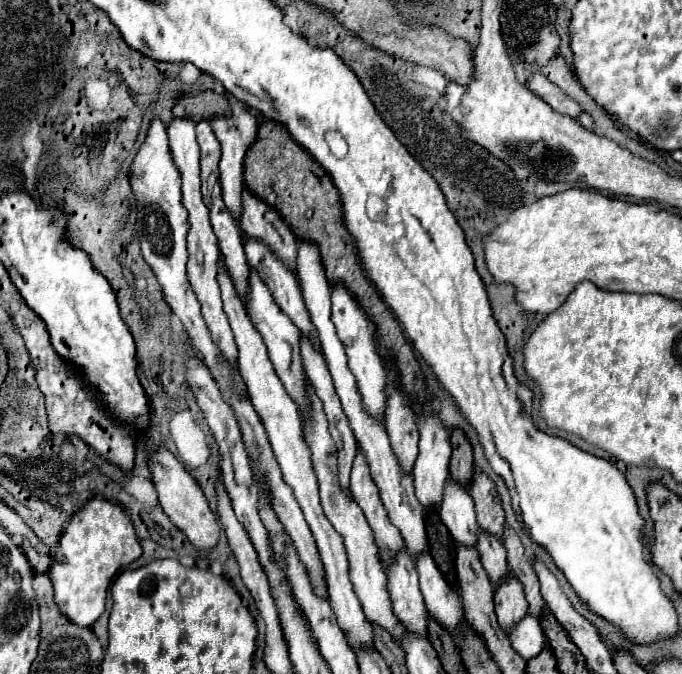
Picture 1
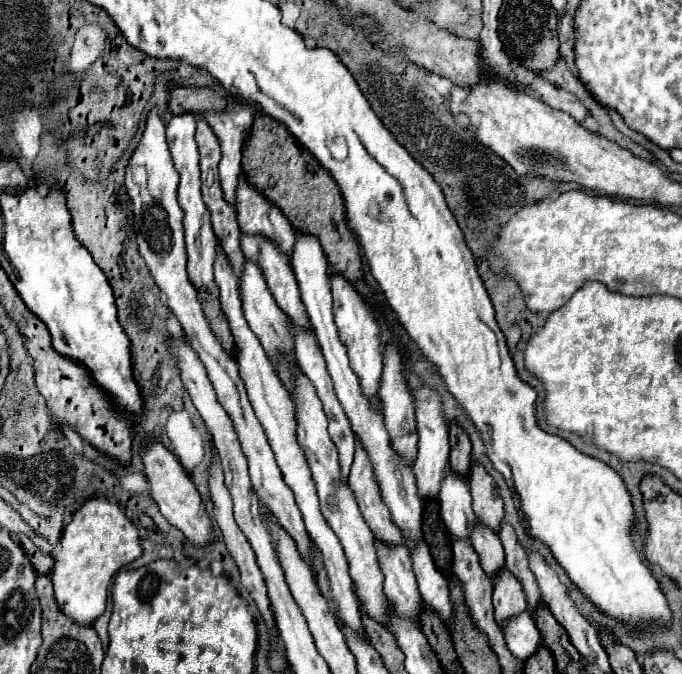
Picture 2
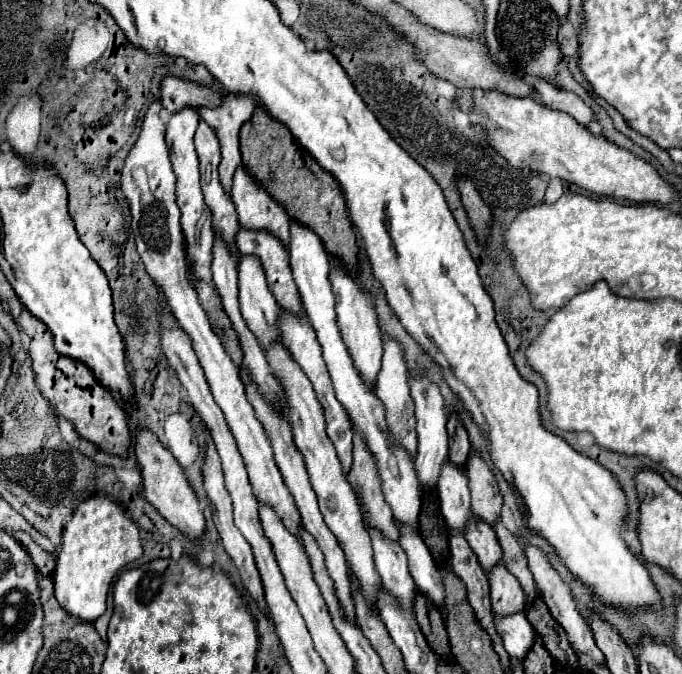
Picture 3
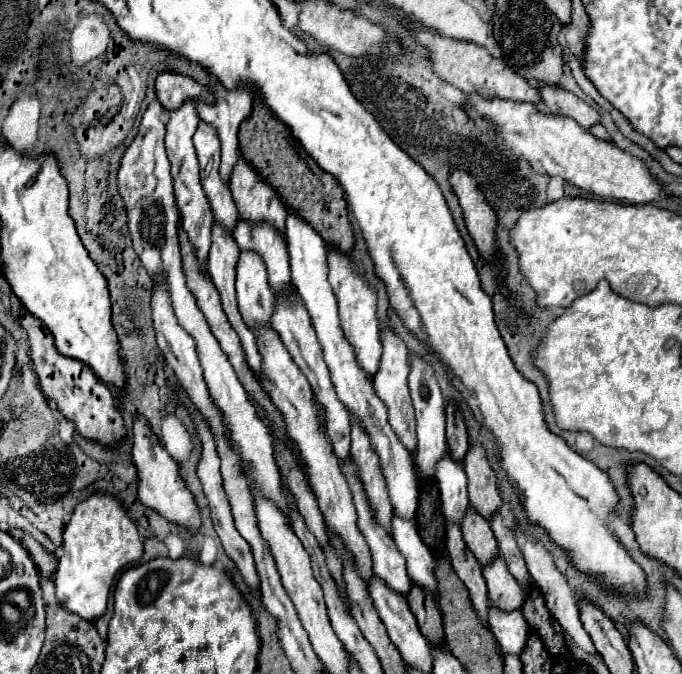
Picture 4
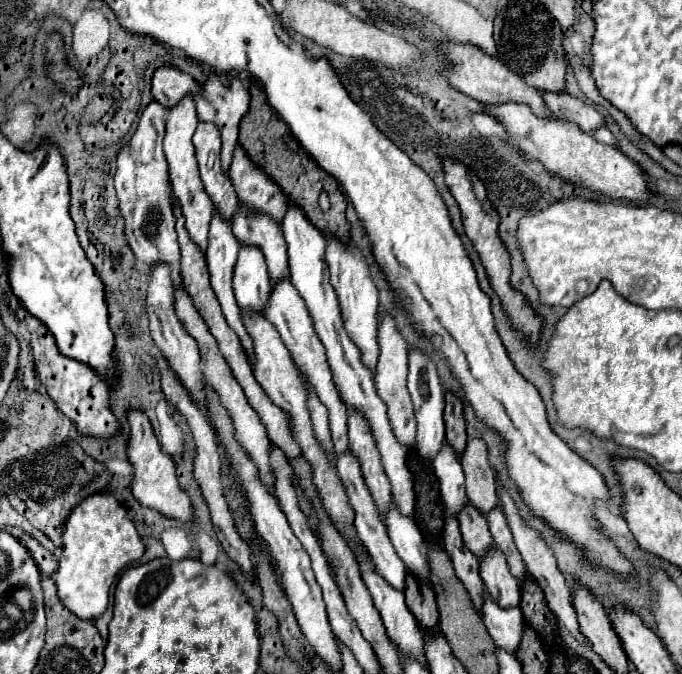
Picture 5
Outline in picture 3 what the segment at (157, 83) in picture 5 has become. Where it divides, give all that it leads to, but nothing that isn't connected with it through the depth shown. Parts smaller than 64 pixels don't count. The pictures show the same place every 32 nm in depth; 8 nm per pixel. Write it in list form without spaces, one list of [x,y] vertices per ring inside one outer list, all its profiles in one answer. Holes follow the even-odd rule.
[[[164,76],[160,80],[160,102],[168,112],[178,112],[186,106],[214,108],[220,104],[220,94],[214,88],[200,86],[186,78]]]

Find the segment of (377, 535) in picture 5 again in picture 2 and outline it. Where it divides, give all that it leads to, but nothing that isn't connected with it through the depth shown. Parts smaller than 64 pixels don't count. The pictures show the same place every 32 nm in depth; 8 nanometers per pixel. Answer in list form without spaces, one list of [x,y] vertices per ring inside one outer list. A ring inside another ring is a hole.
[[[374,540],[376,544],[376,556],[378,556],[378,564],[380,570],[384,572],[384,592],[388,596],[388,600],[392,600],[392,606],[398,614],[408,616],[412,620],[416,620],[418,624],[418,610],[420,610],[420,592],[418,592],[418,584],[410,566],[410,556],[408,550],[400,544],[384,544],[382,540]]]

